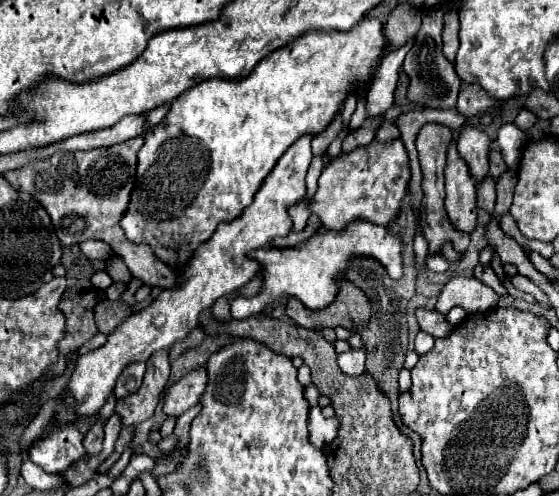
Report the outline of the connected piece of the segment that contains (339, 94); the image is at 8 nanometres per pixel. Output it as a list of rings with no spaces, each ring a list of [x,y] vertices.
[[[364,17],[360,23],[356,23],[356,27],[352,27],[352,31],[310,31],[291,42],[284,47],[284,51],[274,51],[272,55],[268,55],[268,59],[264,59],[264,63],[258,63],[252,71],[252,75],[238,79],[238,81],[230,81],[230,79],[206,79],[204,83],[200,83],[200,87],[192,87],[188,91],[184,91],[184,95],[180,95],[180,99],[176,99],[168,111],[168,115],[144,137],[144,145],[140,149],[138,155],[138,171],[136,171],[136,187],[132,191],[132,199],[128,205],[128,215],[122,217],[120,227],[124,227],[126,237],[134,243],[148,243],[154,253],[158,255],[160,261],[164,261],[170,267],[184,267],[184,263],[192,257],[192,253],[198,249],[198,245],[202,245],[204,241],[210,239],[210,235],[214,233],[214,229],[218,227],[218,223],[222,221],[232,221],[236,219],[254,199],[256,191],[260,189],[264,177],[272,171],[272,167],[276,165],[276,161],[284,155],[284,151],[296,143],[302,135],[318,135],[322,133],[328,123],[336,117],[336,113],[342,109],[344,99],[352,93],[360,93],[366,91],[374,79],[374,73],[380,67],[380,57],[384,47],[388,45],[388,37],[384,35],[384,25],[378,17]]]

